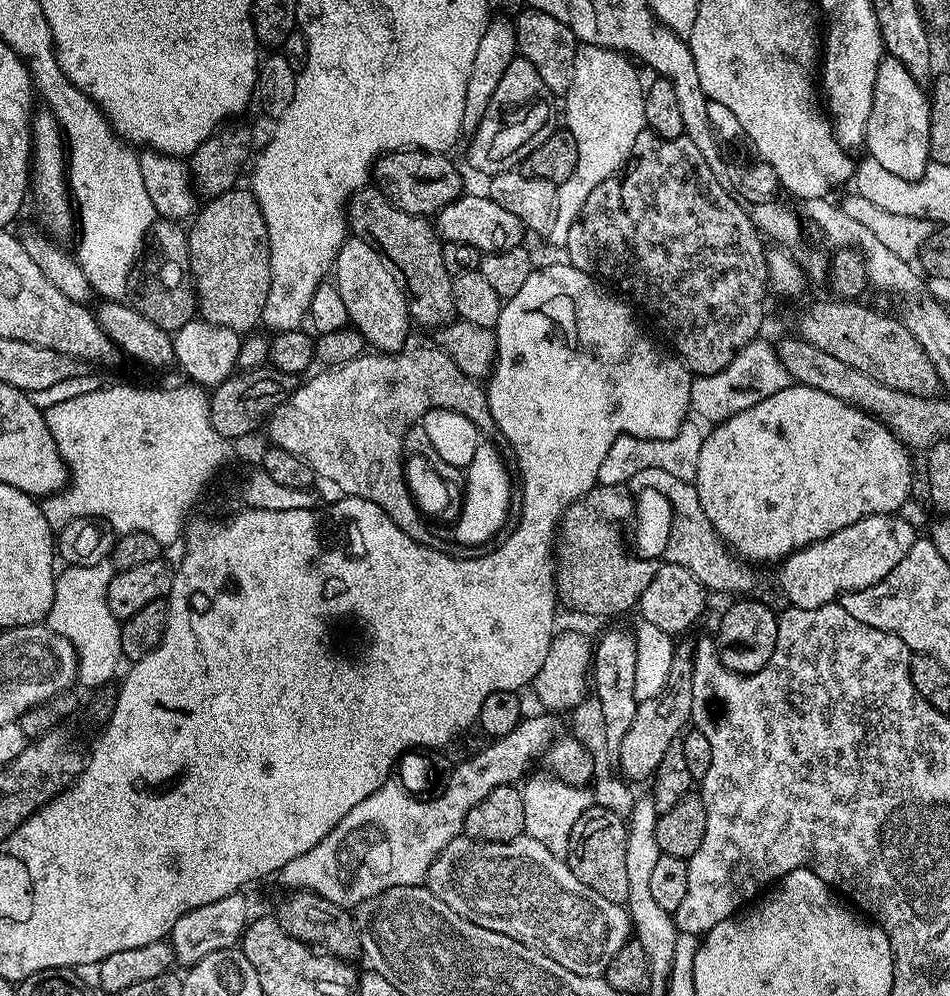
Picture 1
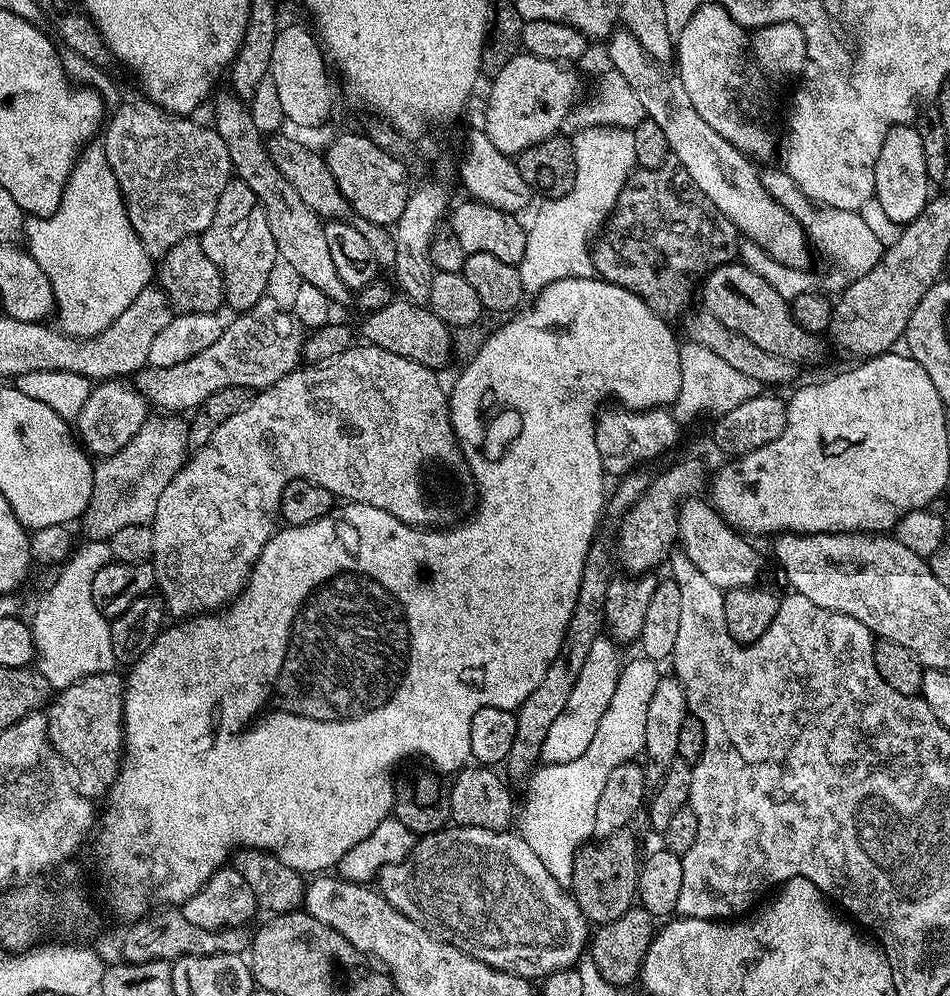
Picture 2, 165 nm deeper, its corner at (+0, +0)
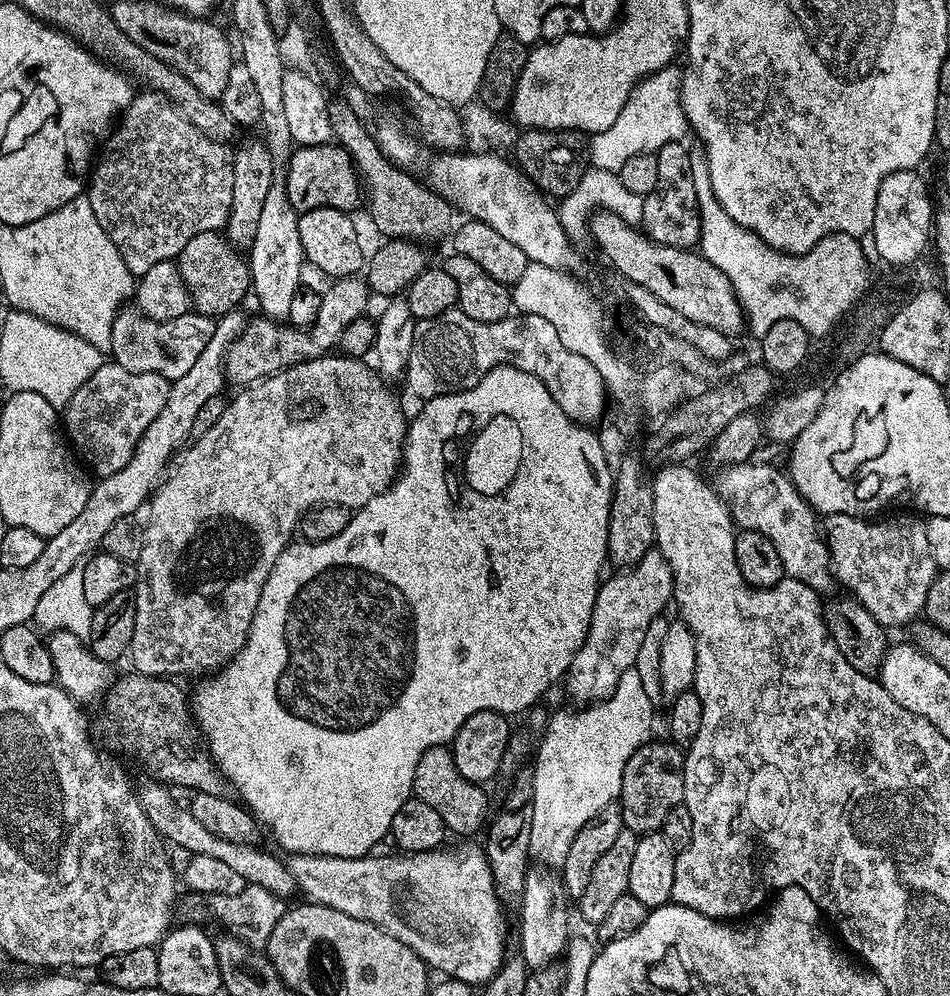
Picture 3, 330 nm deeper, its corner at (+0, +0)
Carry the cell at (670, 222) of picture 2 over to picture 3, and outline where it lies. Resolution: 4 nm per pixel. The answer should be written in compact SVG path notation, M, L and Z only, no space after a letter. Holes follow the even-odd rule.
M670 141L654 154L658 158L658 186L644 197L642 231L654 242L675 248L695 249L700 240L700 197L692 177L692 160L685 145Z

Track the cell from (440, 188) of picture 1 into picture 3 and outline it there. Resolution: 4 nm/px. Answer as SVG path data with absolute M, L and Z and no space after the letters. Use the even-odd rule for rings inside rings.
M335 142L297 147L288 163L284 185L290 206L297 214L315 208L333 208L339 212L351 213L352 208L359 204L361 207L362 204L362 181L356 172L356 163L347 150Z

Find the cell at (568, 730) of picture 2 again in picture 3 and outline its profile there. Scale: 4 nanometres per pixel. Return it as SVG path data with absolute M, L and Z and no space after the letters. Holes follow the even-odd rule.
M659 550L642 554L637 564L615 573L603 581L596 594L590 626L574 662L566 673L568 692L577 700L577 705L587 706L605 700L618 686L618 678L626 670L635 668L638 646L646 638L646 626L655 616L661 615L670 604L672 595L672 571Z

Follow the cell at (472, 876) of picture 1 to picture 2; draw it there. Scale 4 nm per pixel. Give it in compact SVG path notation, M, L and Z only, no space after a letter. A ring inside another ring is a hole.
M445 826L429 836L419 837L406 859L382 869L378 891L394 910L418 921L441 940L486 962L498 972L543 978L552 972L571 969L590 944L590 921L577 906L575 896L542 866L538 854L530 850L524 837L512 830L495 832Z

